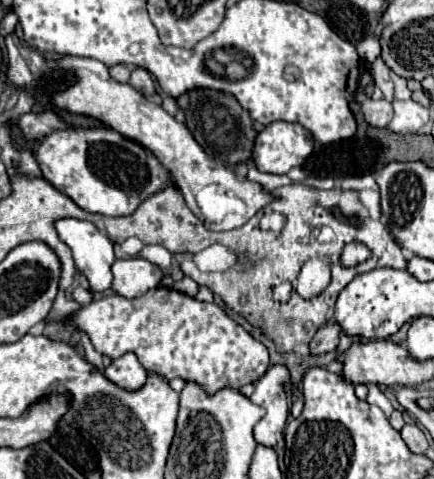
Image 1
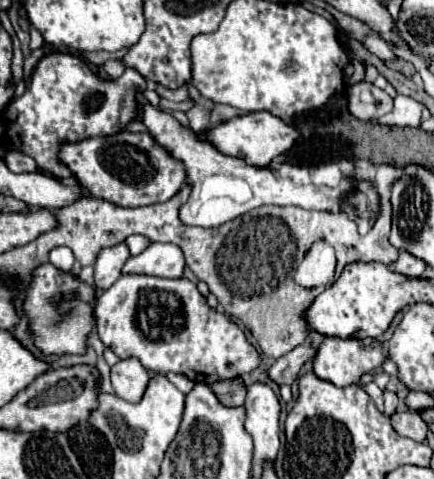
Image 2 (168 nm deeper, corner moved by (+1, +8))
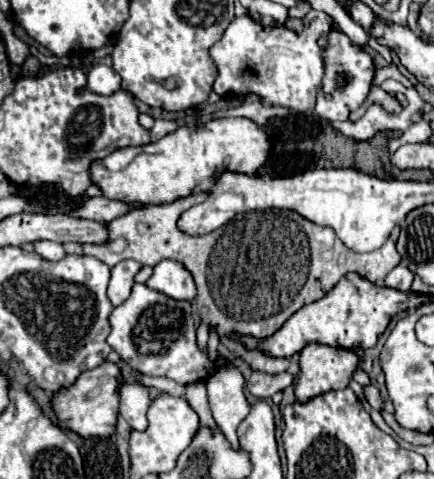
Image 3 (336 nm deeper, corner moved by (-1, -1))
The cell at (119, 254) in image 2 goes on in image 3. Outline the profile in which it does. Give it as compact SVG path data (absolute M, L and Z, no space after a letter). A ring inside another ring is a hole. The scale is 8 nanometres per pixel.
M122 261L116 267L112 267L112 279L108 285L108 297L112 305L120 305L128 299L134 285L134 277L140 269L142 265L138 261Z

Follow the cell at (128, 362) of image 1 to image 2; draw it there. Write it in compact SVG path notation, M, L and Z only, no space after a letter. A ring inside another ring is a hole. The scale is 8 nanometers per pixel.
M134 356L124 358L112 366L114 392L128 402L138 402L142 398L148 380L150 380L148 370Z

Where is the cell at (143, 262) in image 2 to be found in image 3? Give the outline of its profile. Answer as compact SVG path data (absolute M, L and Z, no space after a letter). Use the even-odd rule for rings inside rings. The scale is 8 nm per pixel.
M160 261L146 285L176 301L192 301L196 297L192 275L182 265L176 265L176 261Z

